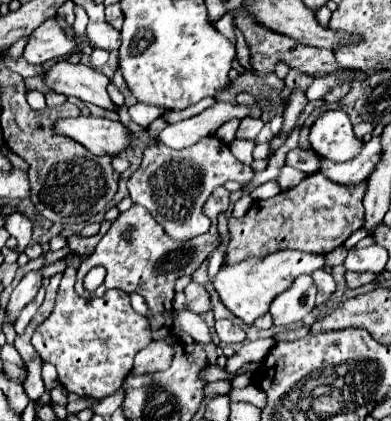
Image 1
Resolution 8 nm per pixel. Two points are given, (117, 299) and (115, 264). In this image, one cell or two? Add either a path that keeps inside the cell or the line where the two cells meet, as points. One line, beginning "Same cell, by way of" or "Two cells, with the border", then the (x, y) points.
Two cells, with the border (77, 270), (75, 291), (84, 298), (89, 299), (91, 297), (102, 297), (108, 290), (111, 289), (120, 289), (124, 290), (124, 292), (129, 293)

